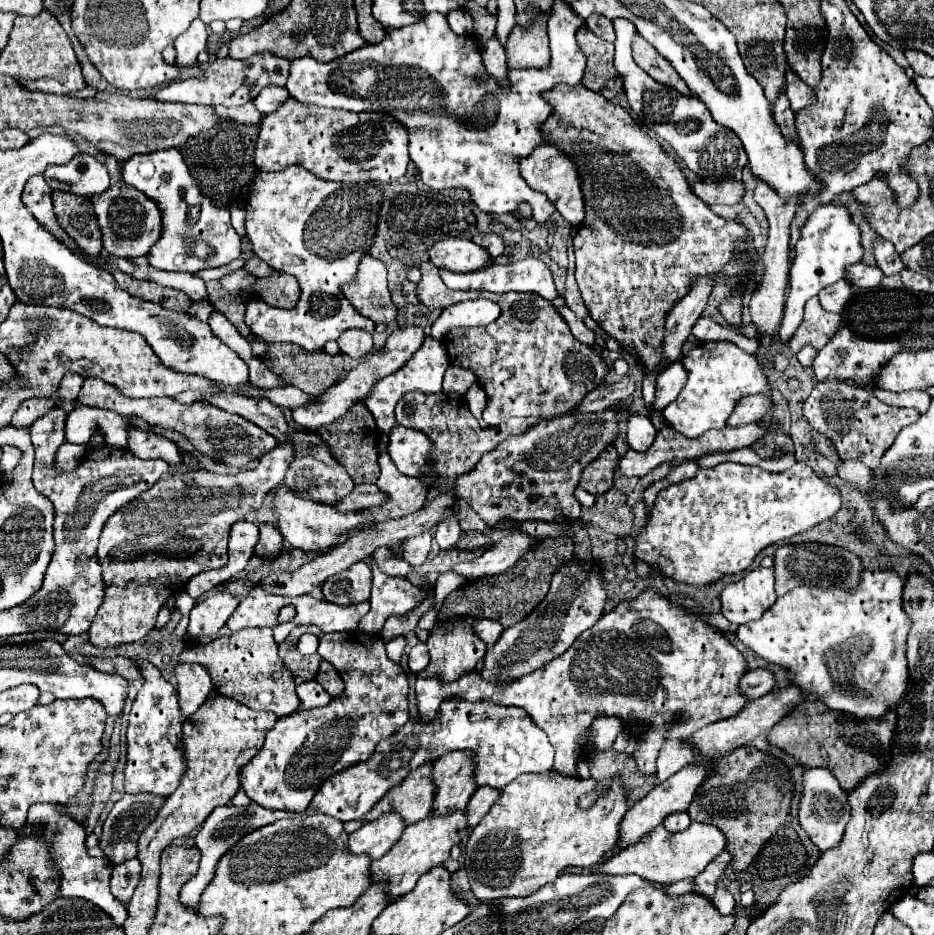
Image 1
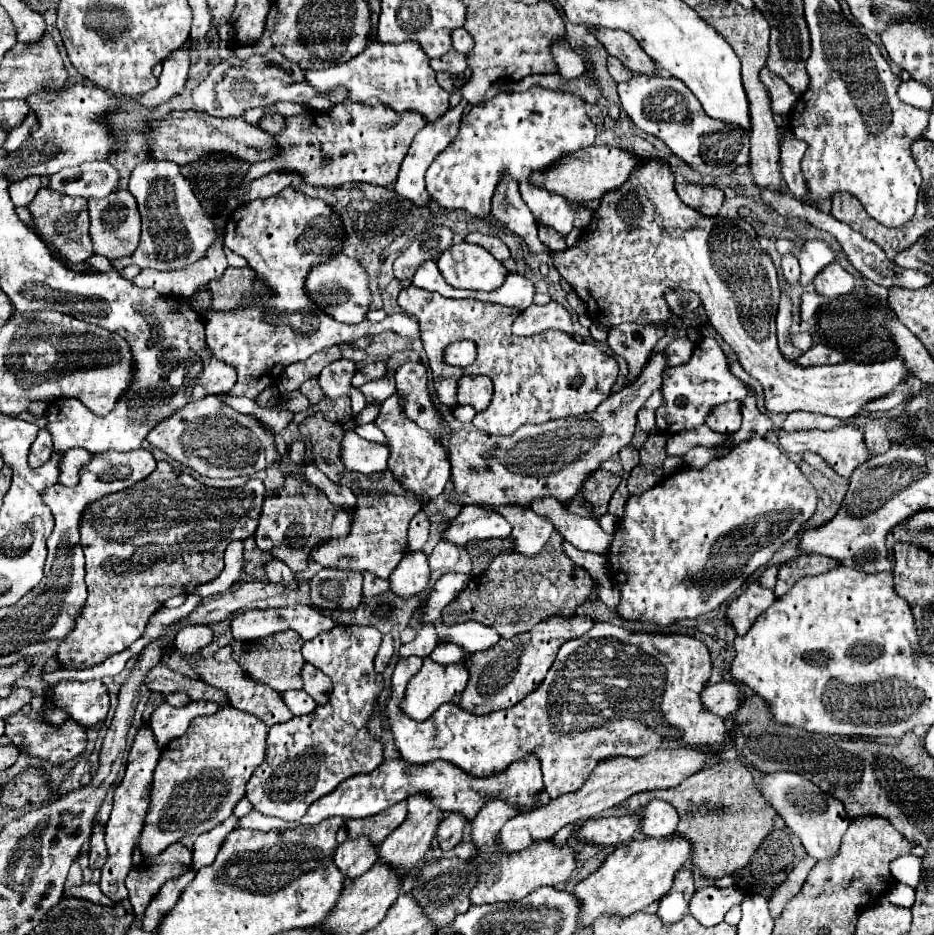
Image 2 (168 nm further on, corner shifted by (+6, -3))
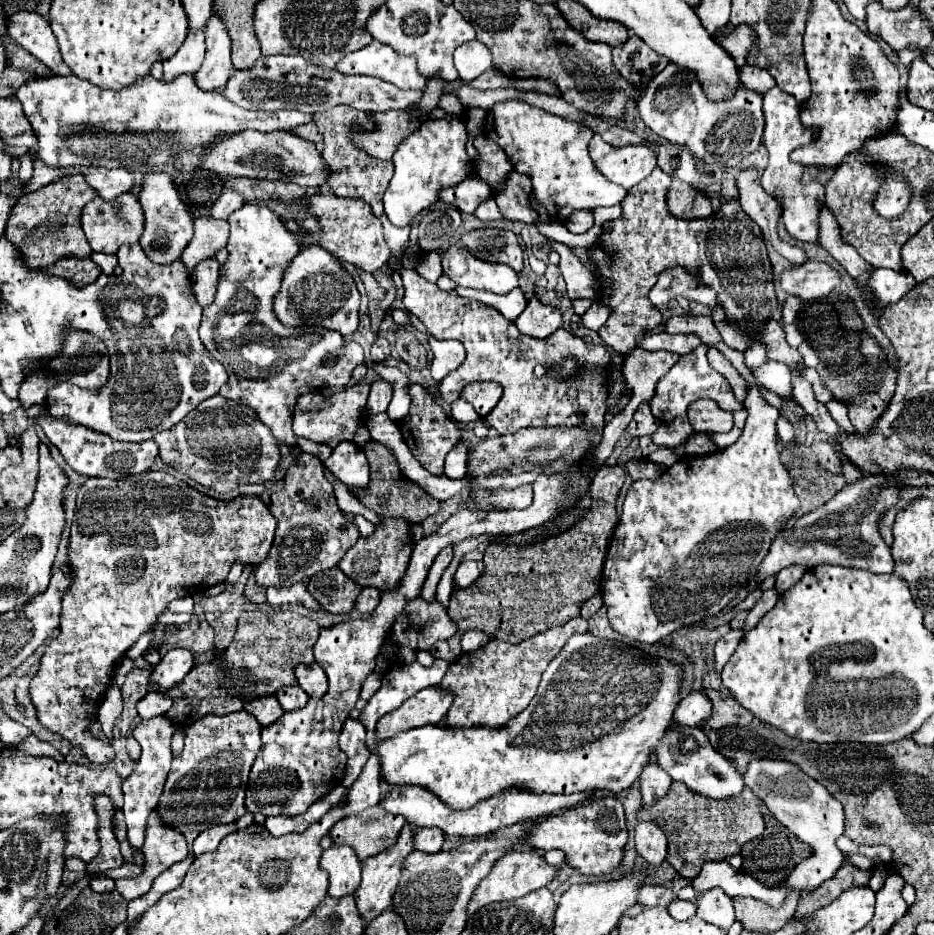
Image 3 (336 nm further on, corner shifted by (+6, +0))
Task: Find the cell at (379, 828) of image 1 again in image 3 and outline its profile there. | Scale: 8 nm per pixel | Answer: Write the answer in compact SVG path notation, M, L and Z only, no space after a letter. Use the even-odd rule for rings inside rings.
M331 846L321 854L319 866L329 874L327 896L343 898L357 892L361 884L361 862L349 846Z

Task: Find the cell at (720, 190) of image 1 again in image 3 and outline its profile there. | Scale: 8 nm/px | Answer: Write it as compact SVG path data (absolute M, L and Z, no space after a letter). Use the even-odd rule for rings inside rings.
M681 180L671 182L667 190L667 208L675 218L683 220L709 218L713 214L709 198Z

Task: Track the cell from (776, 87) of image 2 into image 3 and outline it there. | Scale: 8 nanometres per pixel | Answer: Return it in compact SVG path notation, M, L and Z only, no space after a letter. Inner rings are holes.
M745 64L745 66L739 68L739 82L745 88L757 90L759 94L765 94L765 90L769 90L769 88L775 86L775 80L773 80L773 76L767 74L767 70L757 68L757 66L749 66L749 64Z

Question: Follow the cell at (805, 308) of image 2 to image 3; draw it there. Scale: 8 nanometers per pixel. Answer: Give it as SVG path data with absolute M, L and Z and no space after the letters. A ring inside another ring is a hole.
M787 296L783 306L781 306L781 322L783 324L793 324L797 318L797 312L801 308L801 300L795 296Z

